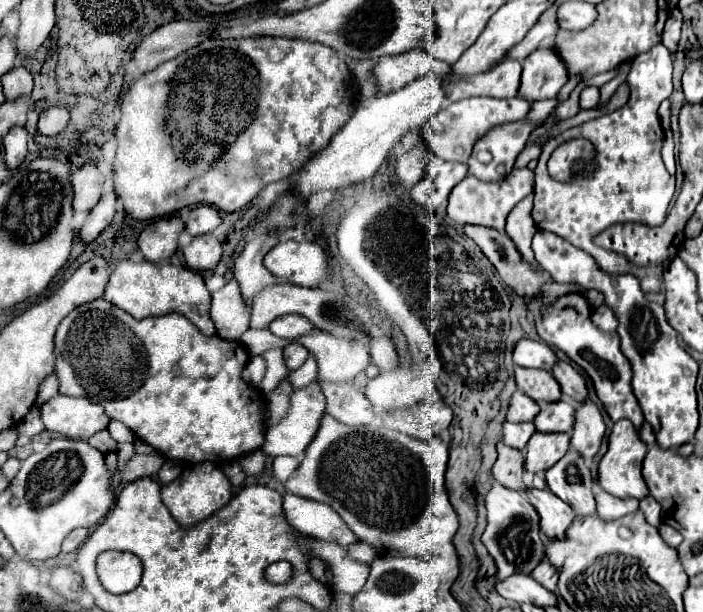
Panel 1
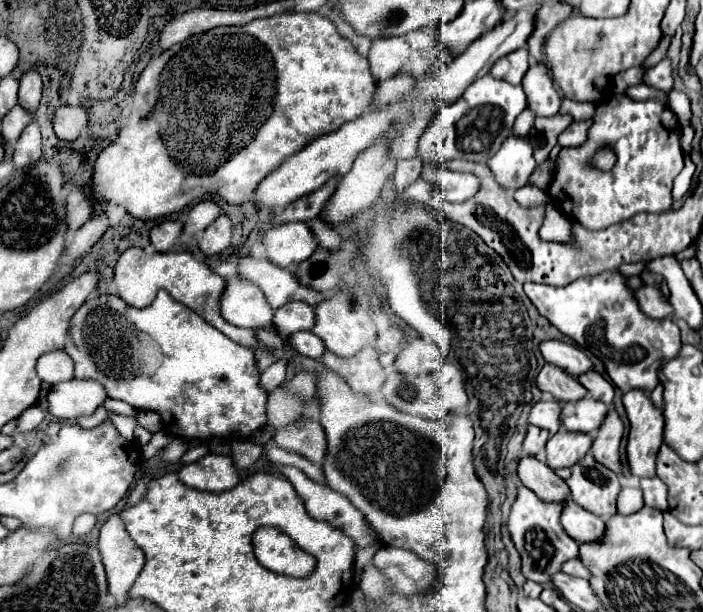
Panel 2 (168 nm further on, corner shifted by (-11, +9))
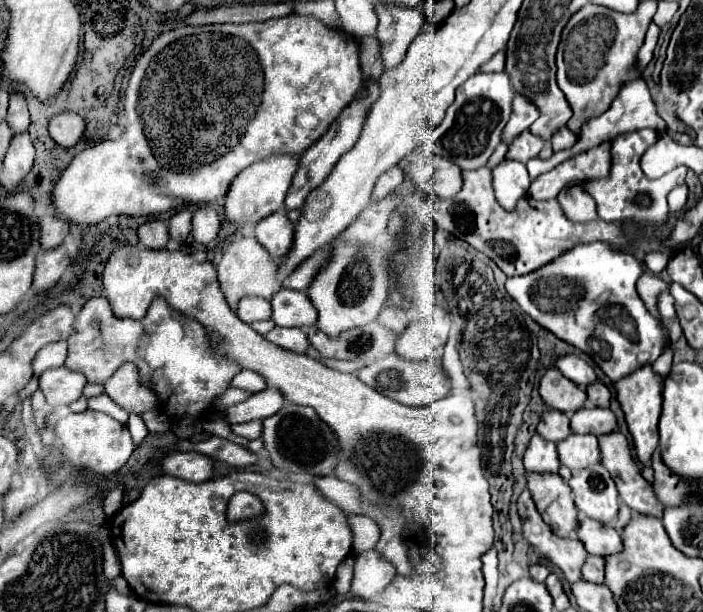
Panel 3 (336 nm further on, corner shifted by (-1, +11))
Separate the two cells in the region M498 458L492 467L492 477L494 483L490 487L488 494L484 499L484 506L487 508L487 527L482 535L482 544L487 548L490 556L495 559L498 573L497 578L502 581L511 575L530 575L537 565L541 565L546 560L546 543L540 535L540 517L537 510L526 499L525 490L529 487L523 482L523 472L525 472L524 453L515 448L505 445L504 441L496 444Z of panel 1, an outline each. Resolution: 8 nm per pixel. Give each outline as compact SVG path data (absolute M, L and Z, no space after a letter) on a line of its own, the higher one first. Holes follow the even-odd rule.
M504 441L496 444L498 458L492 467L492 477L494 481L502 484L507 489L524 493L529 487L523 482L523 472L525 472L524 453L515 448L505 445Z
M494 481L484 499L484 506L487 508L487 527L482 535L482 544L495 559L496 577L502 581L511 575L532 574L535 567L546 560L547 540L540 535L539 513L526 499L526 494L507 489Z

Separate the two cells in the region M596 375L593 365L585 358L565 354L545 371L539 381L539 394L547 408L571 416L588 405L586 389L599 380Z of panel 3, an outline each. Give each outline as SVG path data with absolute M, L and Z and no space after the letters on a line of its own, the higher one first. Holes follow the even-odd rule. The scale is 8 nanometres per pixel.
M575 354L558 357L555 368L560 370L570 381L585 389L599 380L593 365L589 365L585 358L577 357Z
M555 366L545 371L539 382L539 394L547 408L571 416L588 405L587 390L570 381Z

